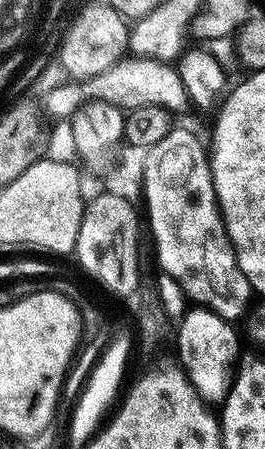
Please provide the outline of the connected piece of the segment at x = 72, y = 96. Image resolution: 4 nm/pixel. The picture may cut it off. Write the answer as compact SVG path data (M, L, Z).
M126 56L113 64L105 72L94 75L92 79L65 82L50 89L44 96L44 108L54 118L71 118L84 104L92 100L115 105L124 112L140 106L158 105L166 111L187 107L189 100L184 90L183 80L177 69L165 61Z

